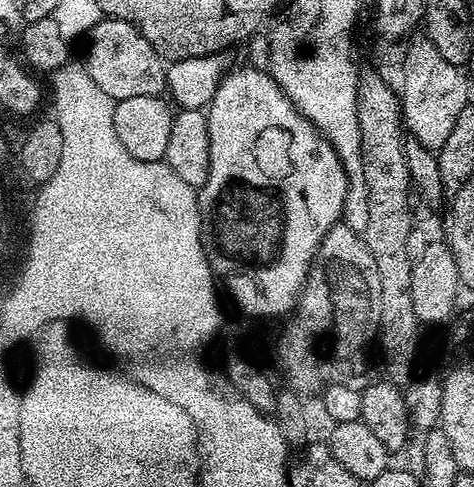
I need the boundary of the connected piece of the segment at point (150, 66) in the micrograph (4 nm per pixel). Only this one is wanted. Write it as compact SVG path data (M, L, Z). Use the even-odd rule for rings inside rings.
M101 18L87 36L88 63L86 70L88 75L113 101L119 101L126 97L150 97L151 95L163 96L167 88L168 68L166 61L142 37L142 33L130 21Z

